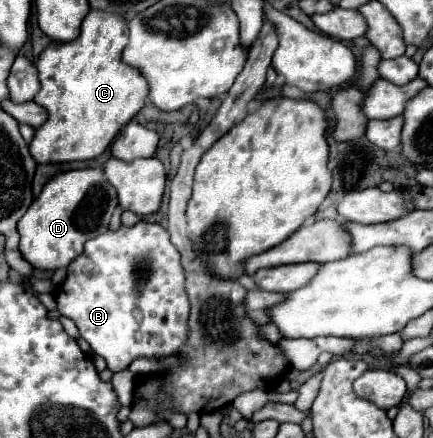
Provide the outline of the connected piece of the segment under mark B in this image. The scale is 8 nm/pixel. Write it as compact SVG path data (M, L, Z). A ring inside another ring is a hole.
M138 222L130 228L126 226L120 226L116 232L110 232L108 234L102 234L94 240L88 240L84 244L84 252L74 258L74 262L68 266L68 276L64 280L64 284L60 286L58 294L56 294L56 302L58 302L58 312L66 318L72 318L74 324L78 326L78 332L80 336L90 344L92 352L102 356L108 364L108 368L112 372L120 372L120 370L126 370L132 360L136 358L152 358L152 360L160 360L160 358L166 358L166 356L174 356L174 354L180 354L180 348L186 344L188 340L188 318L190 318L190 302L188 302L188 296L186 296L186 290L184 290L184 270L182 270L182 264L180 264L180 254L178 250L174 248L174 244L170 242L170 236L168 232L160 226L160 224L150 224L150 222Z

